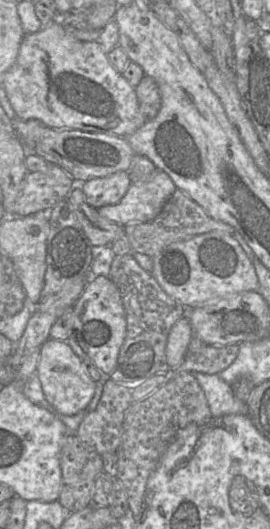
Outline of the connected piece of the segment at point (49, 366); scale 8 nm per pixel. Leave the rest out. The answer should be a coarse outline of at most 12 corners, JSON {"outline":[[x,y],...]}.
{"outline":[[66,341],[41,345],[35,374],[58,413],[86,409],[96,381]]}

